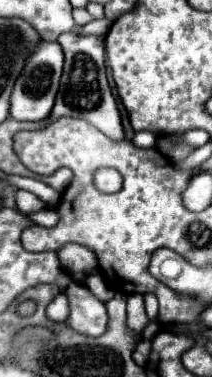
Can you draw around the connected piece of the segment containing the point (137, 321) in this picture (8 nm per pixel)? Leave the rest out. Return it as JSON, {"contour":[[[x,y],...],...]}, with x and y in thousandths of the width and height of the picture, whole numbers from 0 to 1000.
{"contour":[[[627,777],[599,788],[599,862],[665,883],[684,873],[684,862],[703,857],[703,841],[684,830],[684,798],[675,798],[675,782],[656,777]]]}

